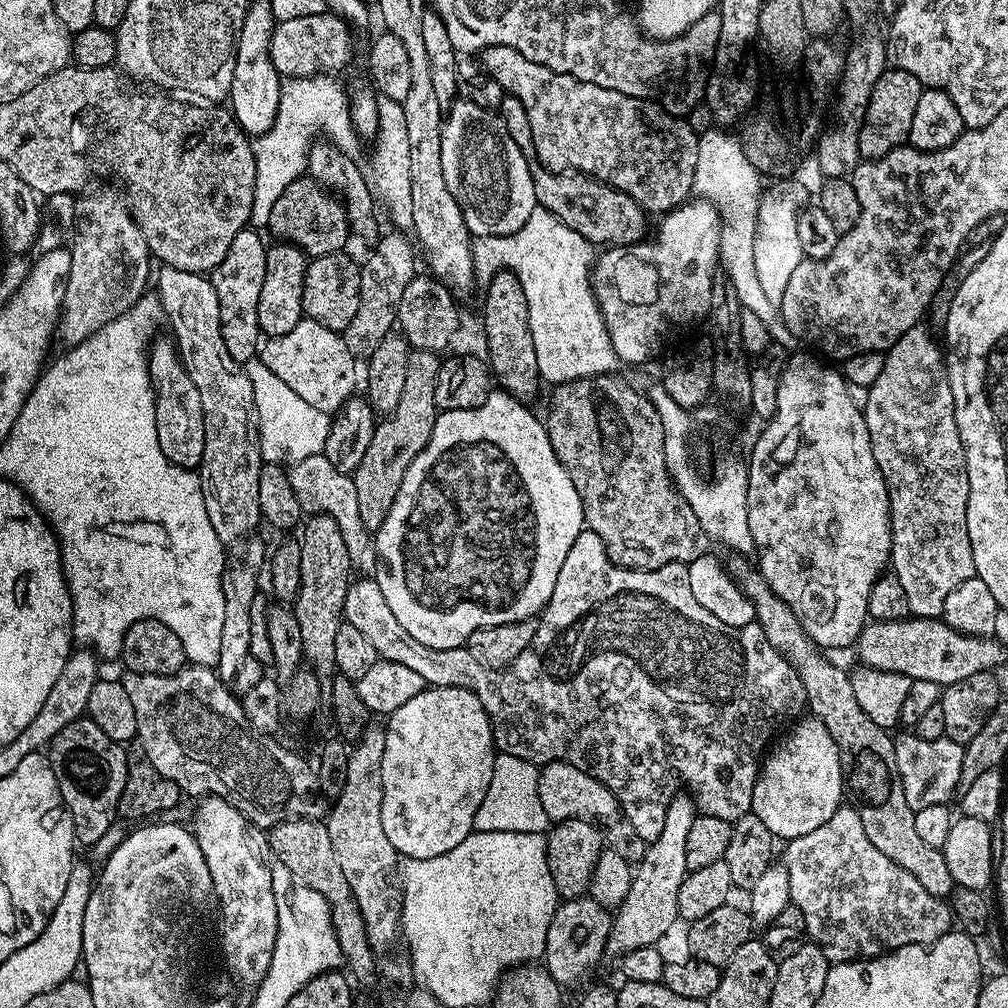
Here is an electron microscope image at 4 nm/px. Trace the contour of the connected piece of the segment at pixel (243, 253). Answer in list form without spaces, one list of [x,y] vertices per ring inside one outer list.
[[[249,226],[234,234],[234,242],[230,242],[230,250],[226,250],[226,258],[217,268],[212,269],[210,279],[214,286],[214,294],[218,294],[218,314],[222,326],[222,342],[226,342],[226,350],[234,362],[247,365],[248,361],[257,359],[262,347],[262,333],[258,326],[258,297],[262,294],[262,278],[266,278],[266,254],[268,248],[264,240],[256,232],[255,227]]]

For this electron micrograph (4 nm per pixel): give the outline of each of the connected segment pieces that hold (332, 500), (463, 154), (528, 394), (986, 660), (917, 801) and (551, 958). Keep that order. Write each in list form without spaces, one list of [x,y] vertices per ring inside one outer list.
[[[311,456],[295,461],[291,465],[290,475],[301,509],[308,514],[319,514],[334,518],[338,530],[342,530],[342,542],[346,542],[346,554],[350,554],[352,567],[357,573],[372,574],[378,567],[376,541],[373,533],[364,524],[362,510],[358,506],[358,494],[347,471],[341,470],[328,461],[327,456]]]
[[[460,98],[448,115],[442,126],[442,178],[458,202],[469,233],[473,237],[513,236],[538,206],[534,178],[530,178],[522,150],[495,111]]]
[[[507,270],[491,277],[488,293],[484,296],[484,340],[488,343],[487,363],[495,383],[515,400],[532,402],[536,391],[542,387],[538,358],[534,354],[532,337],[532,311],[522,290],[522,282]]]
[[[940,618],[911,619],[865,623],[854,645],[864,659],[861,661],[875,668],[906,674],[912,681],[925,680],[941,686],[962,682],[962,678],[970,678],[970,674],[999,669],[1005,663],[1006,648],[995,638],[967,636]]]
[[[909,734],[895,741],[896,761],[902,786],[906,790],[906,802],[916,812],[924,807],[948,804],[951,796],[955,797],[961,787],[966,748],[963,743],[960,745],[958,741],[948,739],[927,740],[921,736]]]
[[[591,898],[564,900],[557,907],[550,930],[546,930],[546,950],[542,957],[557,985],[578,979],[599,960],[601,953],[605,953],[613,919],[613,913],[607,907]]]

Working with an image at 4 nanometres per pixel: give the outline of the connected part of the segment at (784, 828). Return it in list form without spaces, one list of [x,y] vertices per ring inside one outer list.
[[[804,719],[793,723],[797,724],[784,740],[784,752],[773,747],[763,757],[752,795],[752,813],[766,822],[773,837],[781,836],[784,842],[818,830],[822,822],[830,822],[842,806],[840,799],[846,796],[846,764],[840,761],[842,748],[833,729],[823,719]]]

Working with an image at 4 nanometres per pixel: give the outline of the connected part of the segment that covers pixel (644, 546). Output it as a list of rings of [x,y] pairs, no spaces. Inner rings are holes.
[[[616,374],[571,380],[551,389],[552,409],[546,415],[548,437],[558,462],[570,474],[582,502],[585,525],[602,538],[608,559],[620,568],[651,570],[667,564],[689,565],[710,548],[695,510],[680,497],[668,474],[664,450],[664,423],[660,409]]]

